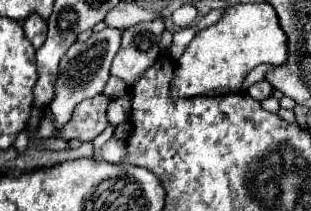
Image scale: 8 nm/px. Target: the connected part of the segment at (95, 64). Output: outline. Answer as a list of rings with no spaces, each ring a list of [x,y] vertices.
[[[107,28],[103,32],[93,32],[93,36],[87,42],[75,42],[67,50],[67,54],[61,58],[59,72],[55,78],[55,96],[47,104],[47,108],[51,110],[51,116],[53,116],[55,130],[61,130],[63,124],[67,124],[67,120],[71,120],[71,112],[75,110],[75,106],[81,100],[93,98],[103,92],[105,82],[109,78],[109,68],[119,50],[119,44],[121,44],[121,30]]]

